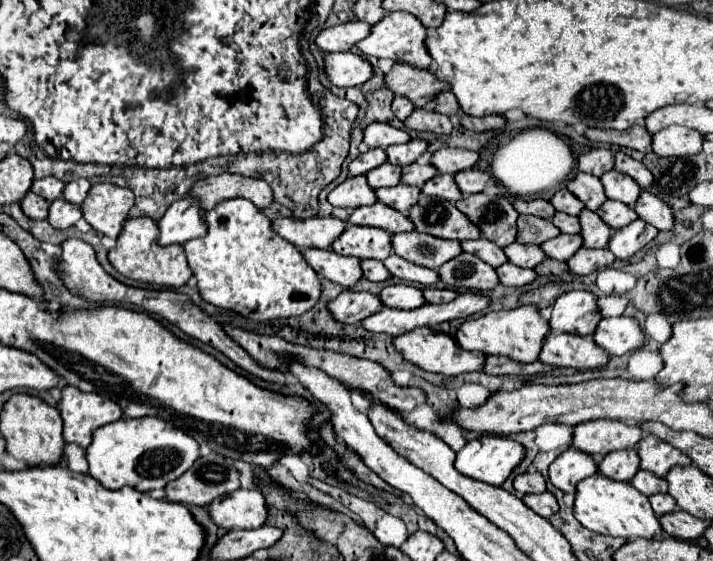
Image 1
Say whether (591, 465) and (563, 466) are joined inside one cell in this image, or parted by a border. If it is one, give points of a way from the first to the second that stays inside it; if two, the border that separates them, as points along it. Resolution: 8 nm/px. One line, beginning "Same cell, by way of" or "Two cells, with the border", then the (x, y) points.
Same cell, by way of (567, 460)

